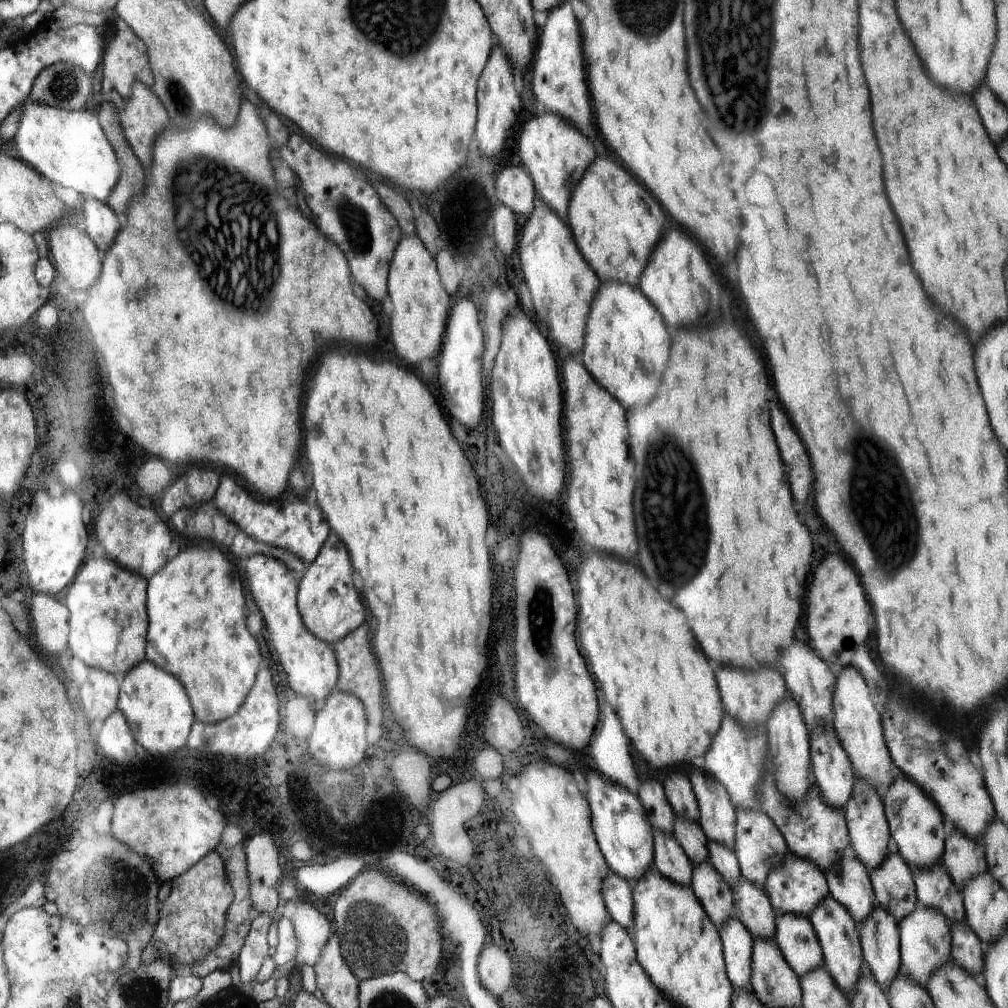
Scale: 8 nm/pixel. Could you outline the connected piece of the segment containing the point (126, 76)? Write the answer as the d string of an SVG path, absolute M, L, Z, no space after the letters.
M116 16L113 28L116 31L116 38L107 44L104 60L98 75L106 76L112 82L112 86L114 86L116 92L127 101L130 95L133 94L134 86L138 83L142 83L145 87L152 90L155 83L153 69L149 63L147 46L143 40L140 40L140 37L133 29L130 28L130 25L127 25L125 21Z

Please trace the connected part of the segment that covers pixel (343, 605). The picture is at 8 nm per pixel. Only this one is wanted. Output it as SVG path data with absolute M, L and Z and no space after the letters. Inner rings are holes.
M332 530L297 586L297 605L308 632L329 645L355 631L366 620L362 596L354 589L350 556Z

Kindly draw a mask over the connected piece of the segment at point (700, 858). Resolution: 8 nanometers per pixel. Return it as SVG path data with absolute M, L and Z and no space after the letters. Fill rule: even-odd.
M675 814L672 834L688 855L693 866L697 867L702 863L709 862L707 836L698 822L694 823L689 819L683 819Z

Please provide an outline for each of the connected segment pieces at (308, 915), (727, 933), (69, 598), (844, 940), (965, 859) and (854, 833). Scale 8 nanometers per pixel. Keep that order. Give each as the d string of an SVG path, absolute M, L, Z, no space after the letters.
M295 900L288 904L286 915L293 924L299 942L295 961L298 965L309 964L314 968L327 940L334 933L333 926L310 904Z
M731 916L717 931L722 941L725 969L734 990L752 991L753 936L735 916Z
M110 557L90 560L86 568L78 572L78 580L68 588L64 600L70 610L68 646L72 656L80 658L90 669L118 676L128 675L138 666L144 660L146 648L146 588L146 578L124 570Z
M828 895L816 906L808 919L812 923L818 942L823 950L825 969L851 1002L850 996L855 992L866 965L861 951L858 926L853 921L853 916L837 900Z
M944 819L943 825L946 838L942 866L962 892L970 879L988 872L985 852L981 842L966 837L950 821Z
M855 780L850 800L844 808L844 816L851 842L850 851L865 868L877 869L893 849L891 832L883 809L883 801L874 787L865 781Z

